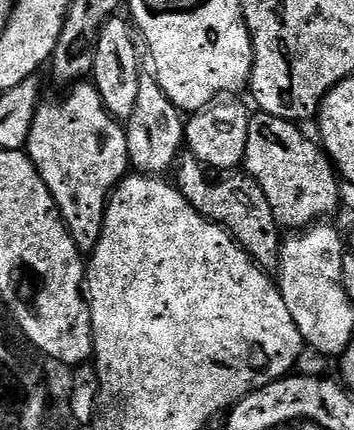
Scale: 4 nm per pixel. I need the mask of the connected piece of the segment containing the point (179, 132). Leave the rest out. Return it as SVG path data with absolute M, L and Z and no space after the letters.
M140 69L137 80L137 104L133 116L125 119L127 132L127 160L138 173L148 176L166 175L166 170L176 165L185 146L184 115L165 96L155 78L154 69Z

